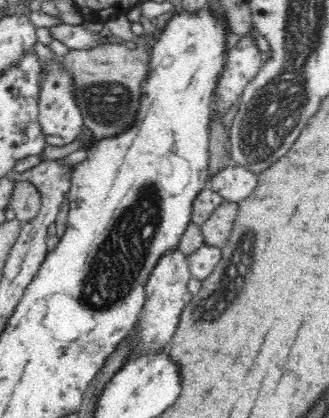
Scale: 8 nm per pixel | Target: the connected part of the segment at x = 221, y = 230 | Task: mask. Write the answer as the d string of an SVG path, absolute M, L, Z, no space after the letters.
M223 202L219 208L215 208L211 218L201 226L205 244L217 246L223 250L233 234L237 214L239 214L239 204L235 204L235 202Z

